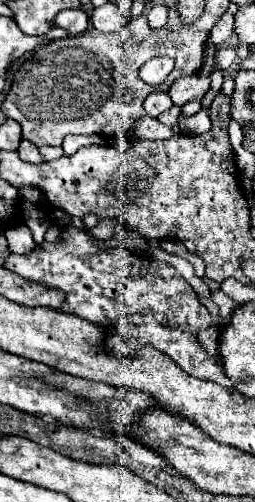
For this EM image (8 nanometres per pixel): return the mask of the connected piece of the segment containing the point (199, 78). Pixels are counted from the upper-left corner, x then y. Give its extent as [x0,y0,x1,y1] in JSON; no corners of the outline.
[168,74,210,106]

